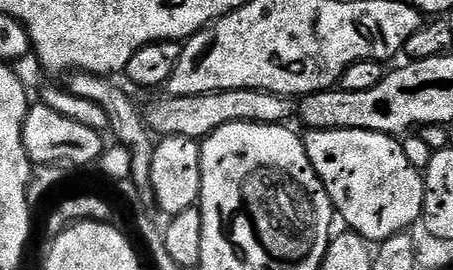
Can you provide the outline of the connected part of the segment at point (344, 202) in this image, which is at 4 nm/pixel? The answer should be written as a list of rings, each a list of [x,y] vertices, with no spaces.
[[[311,130],[303,136],[303,145],[313,170],[325,186],[332,209],[350,231],[368,242],[382,242],[390,236],[406,233],[410,224],[420,223],[425,198],[423,172],[405,158],[402,143],[394,135],[369,130]]]

